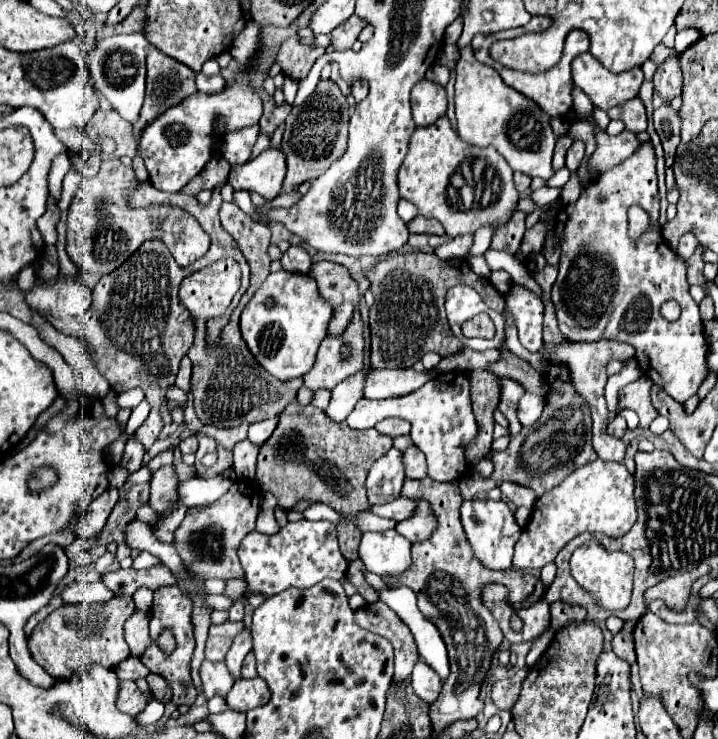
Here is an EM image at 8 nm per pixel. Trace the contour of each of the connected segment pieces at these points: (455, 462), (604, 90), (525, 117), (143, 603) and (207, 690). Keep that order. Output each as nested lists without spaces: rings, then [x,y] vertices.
[[[461,371],[443,373],[429,379],[421,389],[389,399],[359,399],[347,417],[351,429],[375,427],[385,417],[401,417],[411,423],[411,441],[425,453],[427,475],[433,481],[457,481],[465,471],[465,443],[477,435],[477,423],[471,411],[469,381]]]
[[[581,53],[571,61],[571,77],[573,83],[589,95],[593,105],[605,111],[637,97],[643,83],[641,67],[615,75],[609,73],[609,69],[605,69],[591,53]]]
[[[471,47],[461,49],[455,73],[455,115],[459,137],[477,147],[493,145],[513,171],[549,179],[553,175],[551,157],[557,139],[549,123],[551,117],[525,95],[507,87],[493,67],[481,65],[473,57]]]
[[[141,587],[141,589],[137,589],[137,593],[133,595],[133,599],[135,599],[137,609],[149,611],[151,609],[151,599],[153,599],[153,591],[147,589],[147,587]]]
[[[203,661],[201,665],[201,679],[203,679],[203,695],[207,699],[215,697],[215,695],[221,695],[225,697],[233,683],[235,683],[235,677],[229,673],[229,669],[225,667],[225,663],[211,663],[211,661]]]

